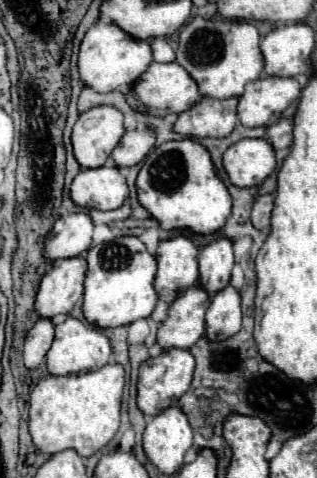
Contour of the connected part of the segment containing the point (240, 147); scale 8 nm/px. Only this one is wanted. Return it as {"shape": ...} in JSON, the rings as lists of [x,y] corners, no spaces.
{"shape":[[[241,139],[223,153],[223,167],[237,187],[261,185],[275,165],[275,151],[265,139]]]}

